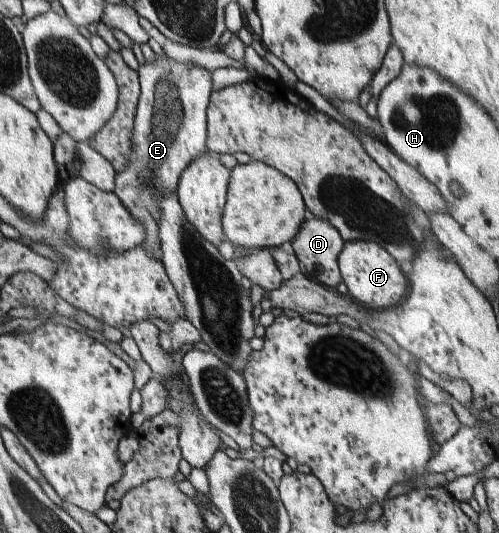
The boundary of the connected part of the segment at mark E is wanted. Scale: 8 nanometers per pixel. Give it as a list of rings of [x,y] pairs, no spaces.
[[[155,54],[153,61],[145,62],[137,71],[139,94],[131,159],[129,166],[117,173],[113,191],[144,226],[145,241],[142,246],[160,258],[156,200],[162,192],[176,192],[182,170],[195,157],[208,152],[205,141],[212,79],[211,72],[203,66]]]

